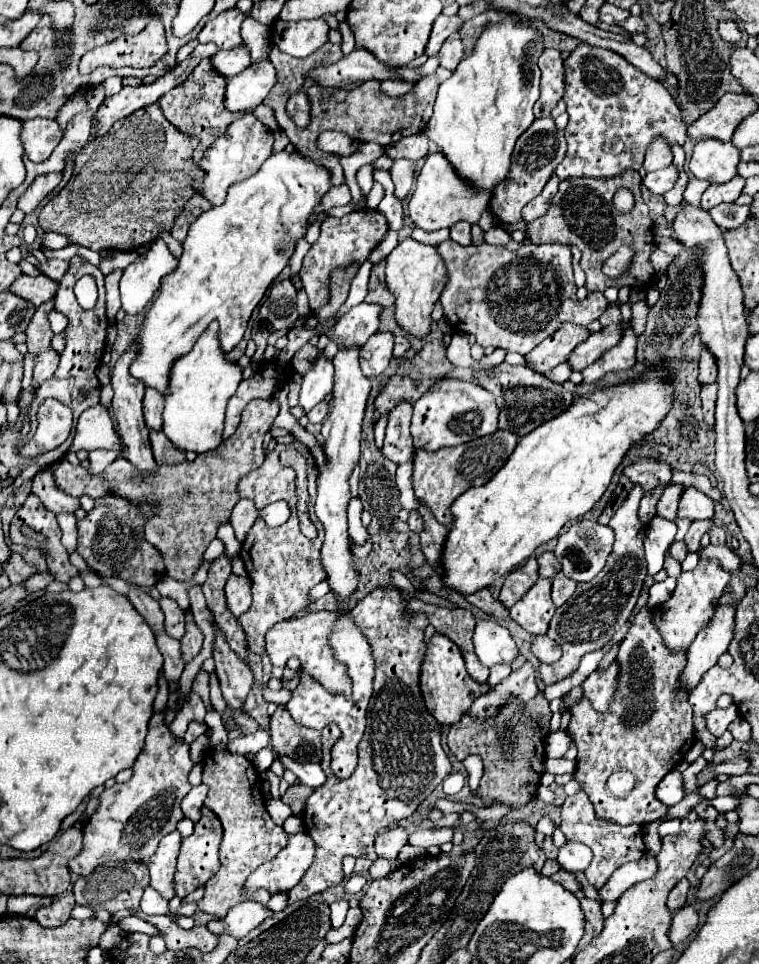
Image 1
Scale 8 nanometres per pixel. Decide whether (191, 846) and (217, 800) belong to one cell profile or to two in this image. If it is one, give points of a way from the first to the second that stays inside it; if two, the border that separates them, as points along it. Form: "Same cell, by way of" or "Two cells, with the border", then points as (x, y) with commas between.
Two cells, with the border (205, 806), (218, 817), (223, 829), (223, 837), (219, 848), (219, 869), (205, 884)

